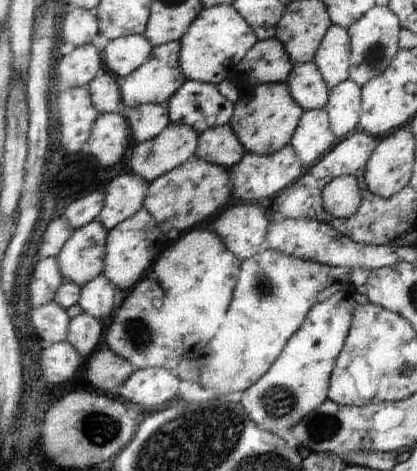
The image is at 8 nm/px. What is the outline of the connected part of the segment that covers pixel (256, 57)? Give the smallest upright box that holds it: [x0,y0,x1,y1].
[239,38,293,84]

